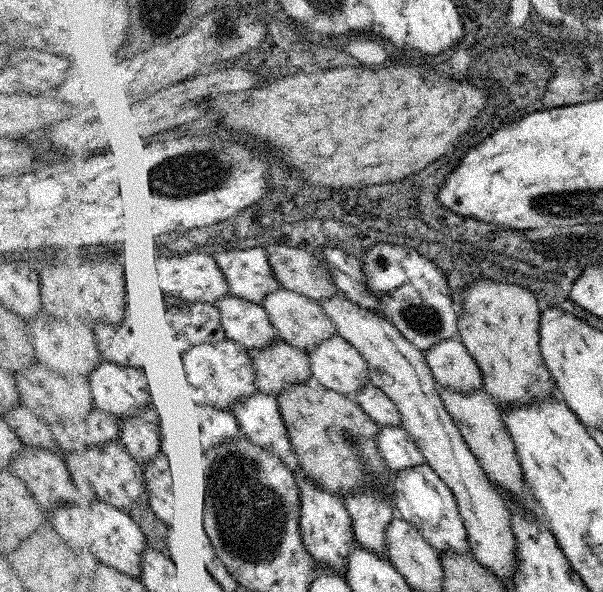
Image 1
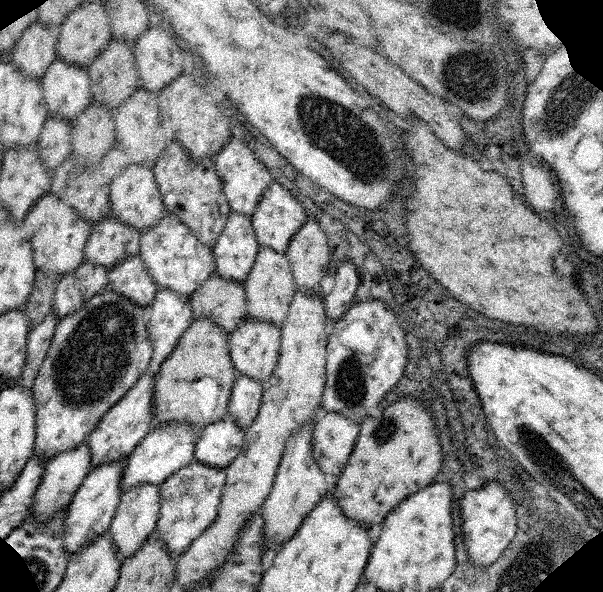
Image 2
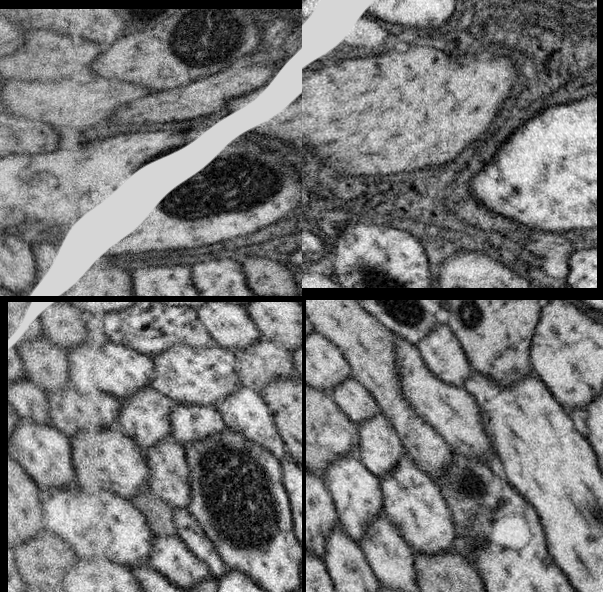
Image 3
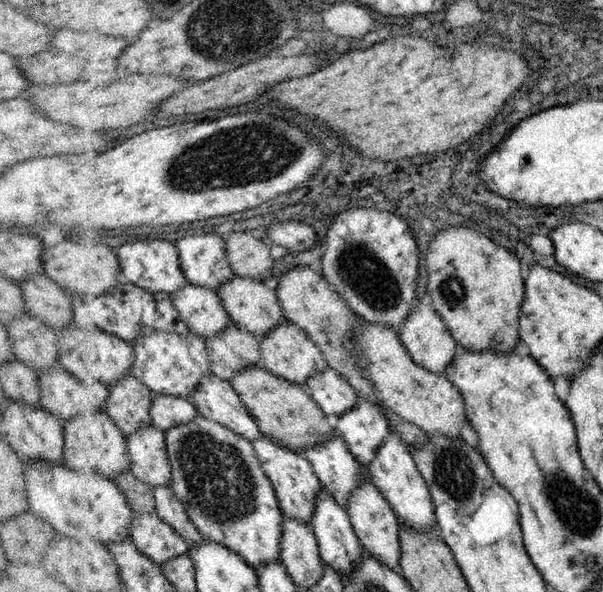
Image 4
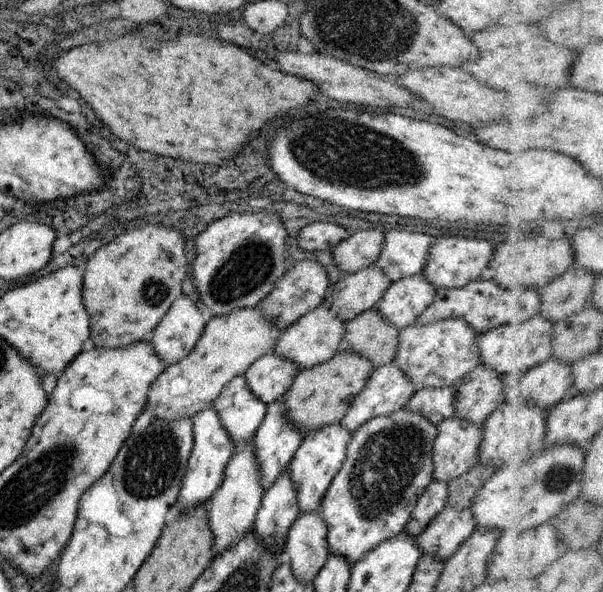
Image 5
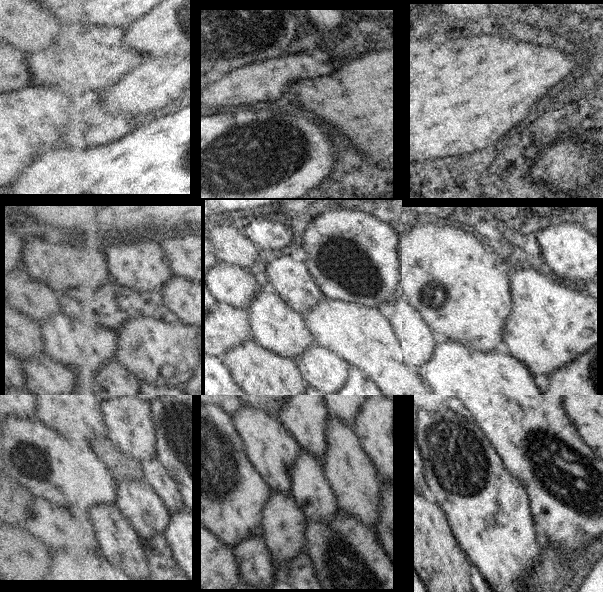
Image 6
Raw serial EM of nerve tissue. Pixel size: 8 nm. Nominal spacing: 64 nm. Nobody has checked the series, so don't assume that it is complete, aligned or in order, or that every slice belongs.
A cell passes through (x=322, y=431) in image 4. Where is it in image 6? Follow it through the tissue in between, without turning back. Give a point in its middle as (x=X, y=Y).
(x=277, y=385)

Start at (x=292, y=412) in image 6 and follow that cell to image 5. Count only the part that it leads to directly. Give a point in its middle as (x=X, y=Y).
(x=274, y=441)

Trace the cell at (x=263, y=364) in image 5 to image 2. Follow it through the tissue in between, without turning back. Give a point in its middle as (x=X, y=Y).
(x=244, y=400)

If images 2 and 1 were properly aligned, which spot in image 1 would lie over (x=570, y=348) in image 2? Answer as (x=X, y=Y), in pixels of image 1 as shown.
(x=503, y=118)

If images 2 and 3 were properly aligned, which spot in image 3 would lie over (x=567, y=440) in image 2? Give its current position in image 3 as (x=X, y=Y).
(x=587, y=177)

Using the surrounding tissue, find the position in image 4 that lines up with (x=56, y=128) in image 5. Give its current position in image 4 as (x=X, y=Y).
(x=542, y=127)

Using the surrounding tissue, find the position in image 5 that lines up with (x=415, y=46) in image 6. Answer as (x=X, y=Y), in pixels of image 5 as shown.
(x=193, y=39)

